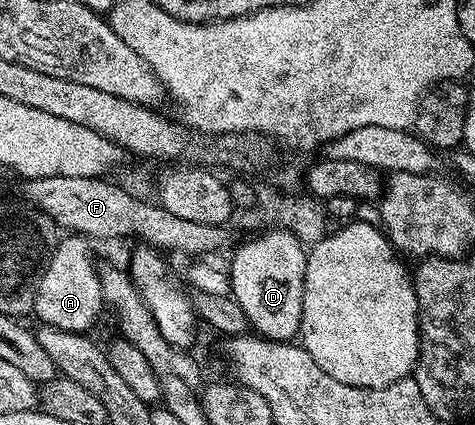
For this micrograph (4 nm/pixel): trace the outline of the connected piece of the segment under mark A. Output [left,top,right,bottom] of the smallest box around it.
[34,235,105,334]

